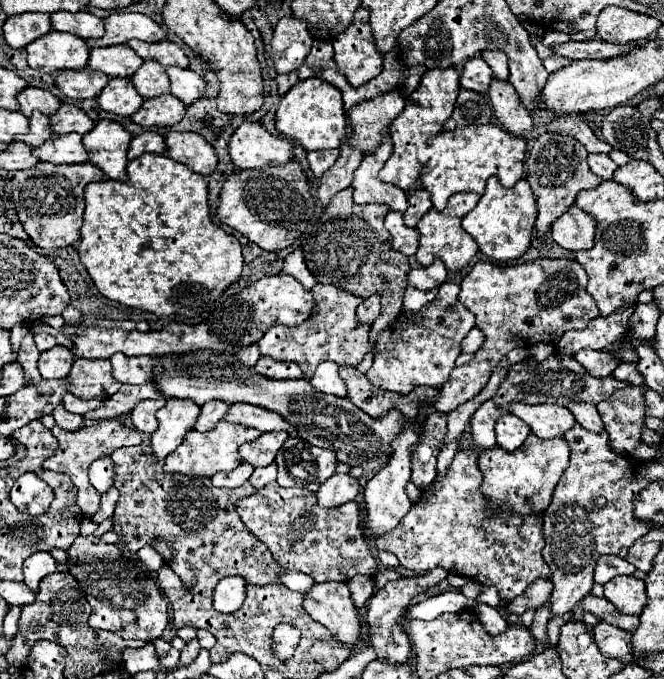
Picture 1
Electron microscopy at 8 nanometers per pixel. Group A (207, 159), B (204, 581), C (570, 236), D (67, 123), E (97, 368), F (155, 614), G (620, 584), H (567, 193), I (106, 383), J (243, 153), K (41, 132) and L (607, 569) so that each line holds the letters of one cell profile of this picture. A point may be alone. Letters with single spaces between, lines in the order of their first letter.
A
B
C
D
E I
F
G
H
J
K
L

